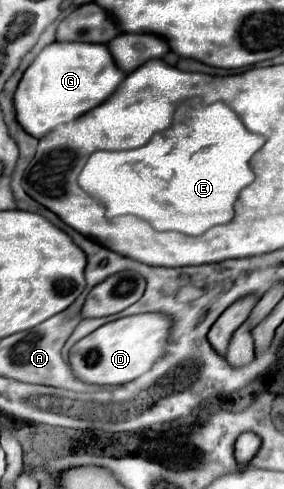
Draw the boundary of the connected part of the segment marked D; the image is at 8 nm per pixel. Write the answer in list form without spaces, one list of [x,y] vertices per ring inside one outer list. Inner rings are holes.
[[[138,314],[100,326],[72,346],[70,366],[74,376],[86,384],[98,386],[120,386],[142,376],[164,354],[168,324],[172,324],[172,320],[164,314]]]

